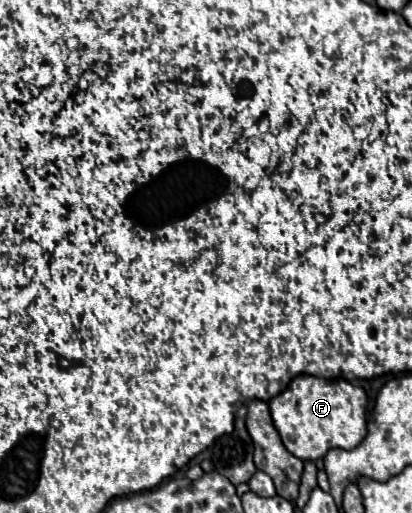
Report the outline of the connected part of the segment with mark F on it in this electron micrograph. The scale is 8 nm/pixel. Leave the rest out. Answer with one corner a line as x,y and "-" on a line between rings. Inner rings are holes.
298,375
268,405
284,447
302,461
316,461
334,447
354,449
366,437
366,403
364,389
344,379

